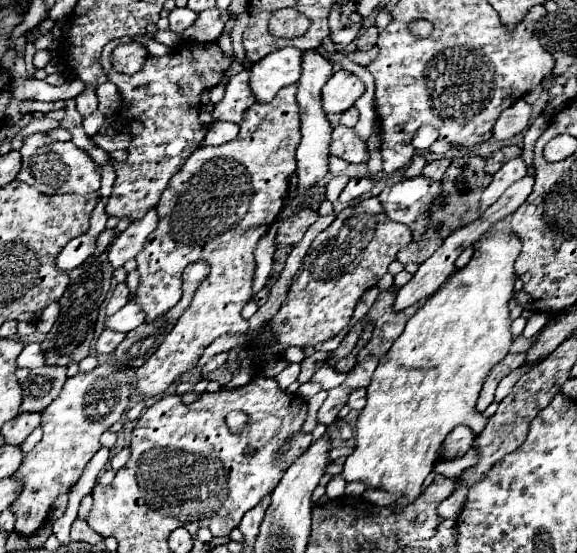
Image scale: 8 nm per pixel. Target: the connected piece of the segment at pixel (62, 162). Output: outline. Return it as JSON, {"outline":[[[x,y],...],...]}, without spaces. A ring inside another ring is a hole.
{"outline":[[[35,133],[35,135],[29,135],[23,141],[23,147],[21,147],[19,153],[23,157],[23,167],[17,175],[17,179],[21,179],[27,185],[59,187],[57,191],[73,193],[73,195],[85,195],[85,193],[99,191],[101,167],[95,165],[95,161],[89,157],[89,153],[85,153],[77,145],[73,145],[71,141],[69,143],[59,143],[59,141],[51,141],[43,133]]]}

